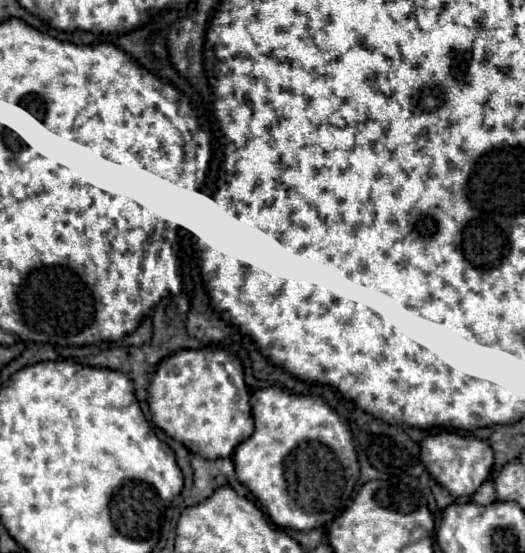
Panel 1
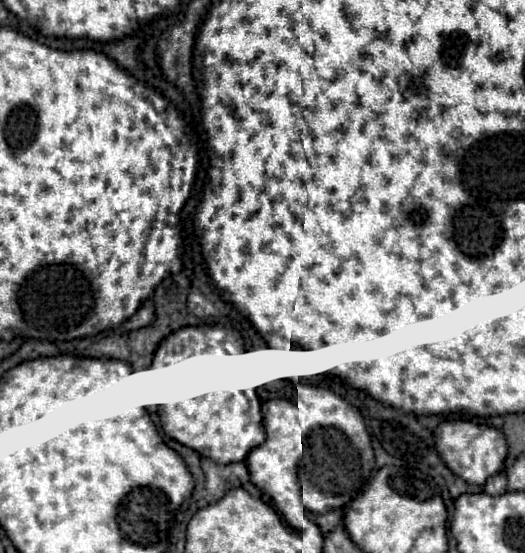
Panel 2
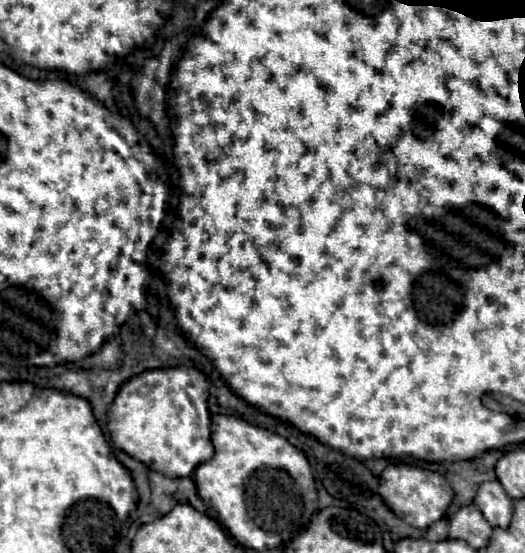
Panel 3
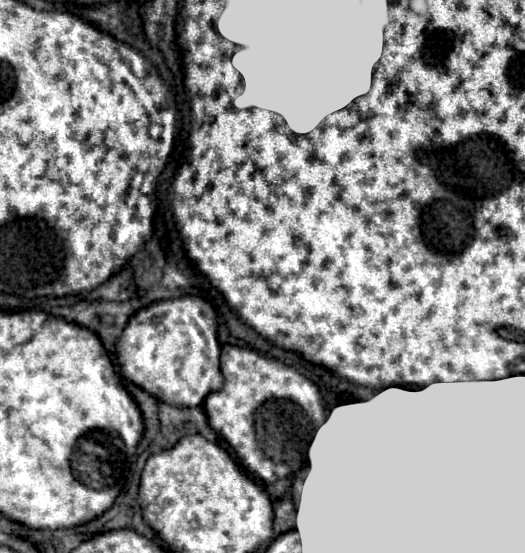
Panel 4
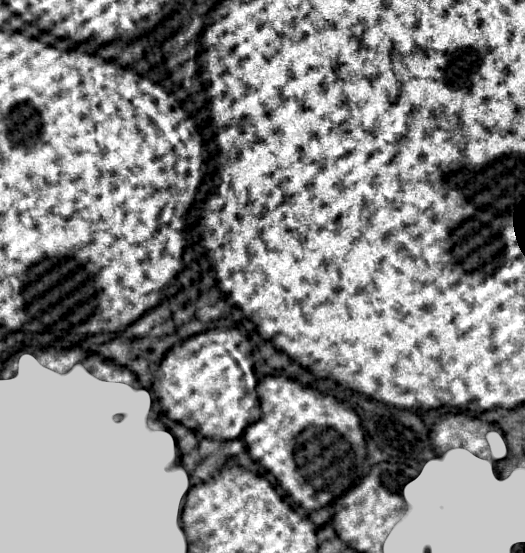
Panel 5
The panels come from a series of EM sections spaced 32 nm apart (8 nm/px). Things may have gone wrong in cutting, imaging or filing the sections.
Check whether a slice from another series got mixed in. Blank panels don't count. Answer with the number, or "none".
none

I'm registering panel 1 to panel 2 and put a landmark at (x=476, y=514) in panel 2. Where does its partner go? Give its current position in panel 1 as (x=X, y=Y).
(x=464, y=523)

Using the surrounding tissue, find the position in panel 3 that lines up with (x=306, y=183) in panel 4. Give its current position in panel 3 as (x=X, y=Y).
(x=296, y=252)

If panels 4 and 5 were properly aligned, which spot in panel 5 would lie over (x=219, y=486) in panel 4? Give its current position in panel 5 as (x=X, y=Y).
(x=262, y=517)

